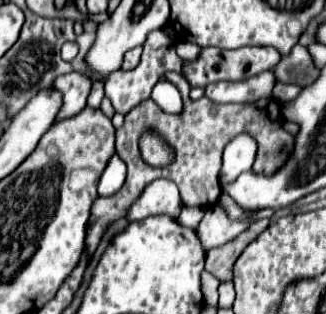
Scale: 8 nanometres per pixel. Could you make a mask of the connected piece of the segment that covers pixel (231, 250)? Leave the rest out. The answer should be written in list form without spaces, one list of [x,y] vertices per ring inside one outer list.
[[[263,218],[263,220],[257,220],[253,222],[243,234],[239,234],[239,238],[223,244],[223,246],[217,246],[217,248],[211,248],[207,252],[207,258],[205,258],[205,270],[211,272],[215,278],[219,280],[233,280],[231,278],[231,268],[235,264],[235,258],[249,246],[251,240],[255,240],[265,228],[269,226],[269,218]]]

